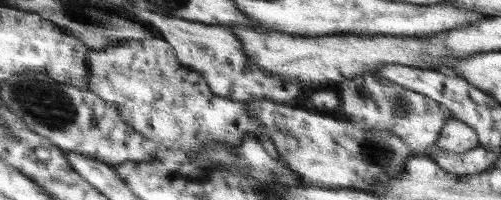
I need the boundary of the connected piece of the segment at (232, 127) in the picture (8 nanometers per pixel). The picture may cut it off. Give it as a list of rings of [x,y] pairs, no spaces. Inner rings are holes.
[[[163,38],[153,40],[129,40],[119,42],[105,50],[87,50],[85,54],[87,67],[89,67],[89,86],[87,91],[101,99],[115,105],[123,122],[133,127],[149,140],[156,142],[161,148],[181,149],[189,153],[201,153],[213,143],[225,143],[227,147],[237,147],[245,133],[252,134],[259,140],[263,149],[272,158],[279,158],[275,144],[269,137],[263,135],[263,123],[259,119],[253,119],[249,115],[249,103],[236,101],[229,97],[220,97],[212,93],[205,79],[198,73],[193,72],[187,66],[183,66],[175,57],[174,48]]]

